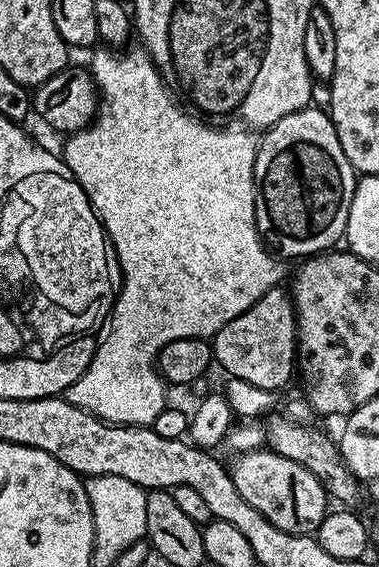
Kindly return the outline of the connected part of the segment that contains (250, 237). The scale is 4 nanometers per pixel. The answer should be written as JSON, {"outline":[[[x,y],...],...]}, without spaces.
{"outline":[[[100,47],[95,50],[97,53],[92,57],[90,72],[92,80],[96,82],[97,94],[99,94],[98,108],[89,124],[85,125],[83,129],[77,130],[76,133],[71,134],[65,140],[68,142],[64,145],[64,153],[62,152],[65,167],[71,173],[71,177],[82,187],[82,191],[88,197],[88,202],[92,204],[92,209],[100,219],[100,224],[104,226],[104,232],[111,248],[114,250],[114,257],[118,262],[119,272],[122,274],[122,282],[119,284],[118,294],[111,312],[102,313],[100,315],[102,319],[94,319],[92,327],[88,327],[88,329],[92,329],[90,333],[84,331],[86,337],[90,335],[90,341],[98,341],[102,330],[107,328],[104,341],[102,337],[92,356],[92,361],[88,364],[83,375],[69,389],[65,389],[62,396],[74,407],[85,409],[88,413],[93,413],[95,417],[100,417],[103,421],[109,421],[112,425],[146,425],[151,427],[154,419],[158,419],[160,412],[166,408],[163,391],[148,389],[148,380],[152,376],[154,378],[157,376],[158,354],[162,347],[166,343],[186,339],[187,337],[211,338],[226,323],[230,323],[235,316],[242,315],[252,304],[262,299],[268,291],[284,281],[282,279],[284,277],[285,262],[268,252],[256,230],[254,159],[256,158],[257,138],[247,128],[232,127],[236,129],[224,129],[228,127],[213,127],[211,124],[197,119],[191,112],[188,112],[189,114],[183,113],[172,102],[174,100],[173,94],[168,86],[164,84],[164,78],[156,70],[156,64],[153,63],[151,57],[144,52],[143,48],[135,48],[129,48],[127,51],[117,51],[112,47]]]}

